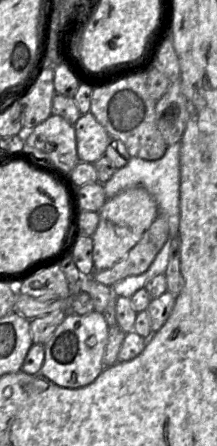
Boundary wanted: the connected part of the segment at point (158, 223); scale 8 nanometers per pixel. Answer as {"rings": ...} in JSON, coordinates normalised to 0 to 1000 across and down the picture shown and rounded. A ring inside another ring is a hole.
{"rings":[[[733,478],[627,549],[512,601],[438,608],[429,592],[429,623],[465,637],[516,641],[590,619],[664,612],[756,552],[774,529],[770,484]]]}

